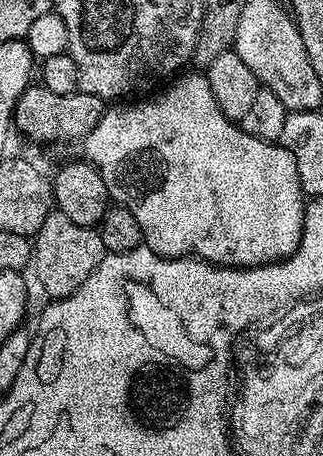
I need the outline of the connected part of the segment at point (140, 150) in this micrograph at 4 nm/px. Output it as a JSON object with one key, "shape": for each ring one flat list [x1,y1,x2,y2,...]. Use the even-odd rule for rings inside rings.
{"shape":[[194,71,198,73,190,73,187,77,179,76,179,81,171,80,163,93,158,93,155,97,150,97,147,101,138,101,135,105,126,105,130,103,118,103,113,107,115,109,107,108,102,114,100,123,96,123,96,127,92,132,84,138,84,146,86,145,86,153,84,153,85,160,89,161,91,165,95,165,100,171,100,175,104,179,104,183,110,192,110,200,116,205,126,205,128,211,132,211,132,215,136,215,136,223,140,223,140,231,142,232,142,239,145,248,153,251,156,255,161,257,189,257,199,261,206,261,209,265,220,265,228,269,251,269,252,267,260,267,261,265,275,265,277,261,283,261,286,257,290,257,300,247,302,242,302,232,304,231,304,215,306,214,307,202,304,200,304,194,300,187,300,175,296,175,296,159,292,159,292,155,280,143,272,141,261,141,252,135,248,135,241,127,241,124,229,121,224,115,224,111,220,111,220,103,216,103,216,95,212,95,212,87,208,83,205,72]]}

